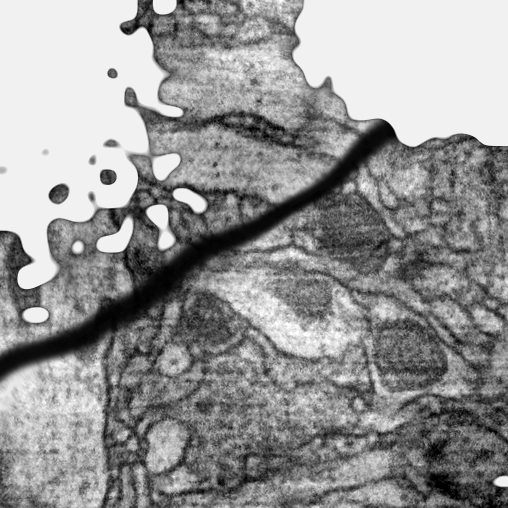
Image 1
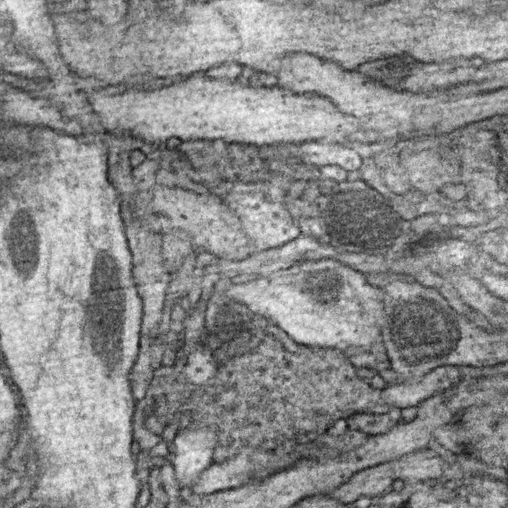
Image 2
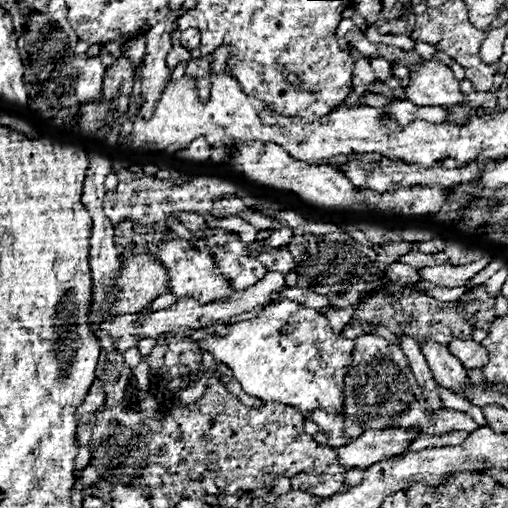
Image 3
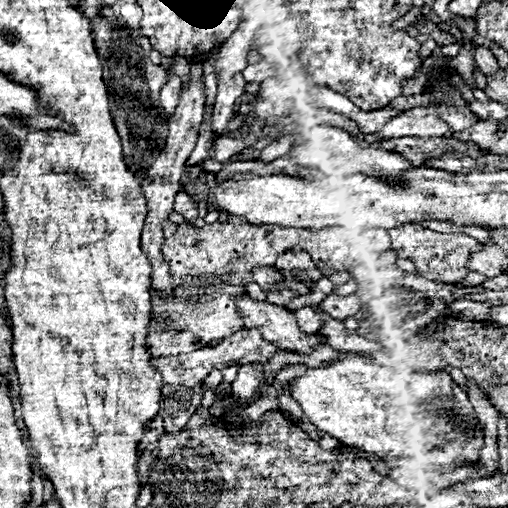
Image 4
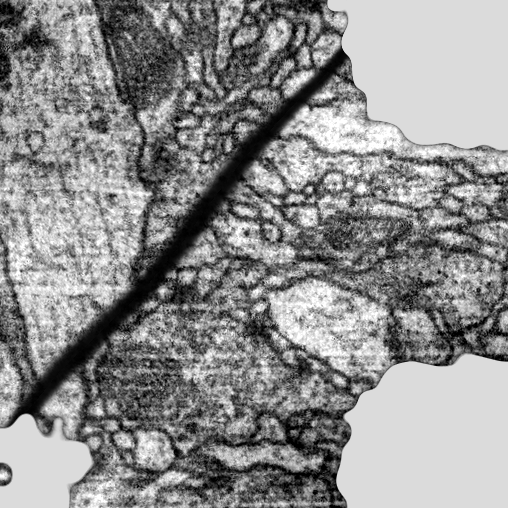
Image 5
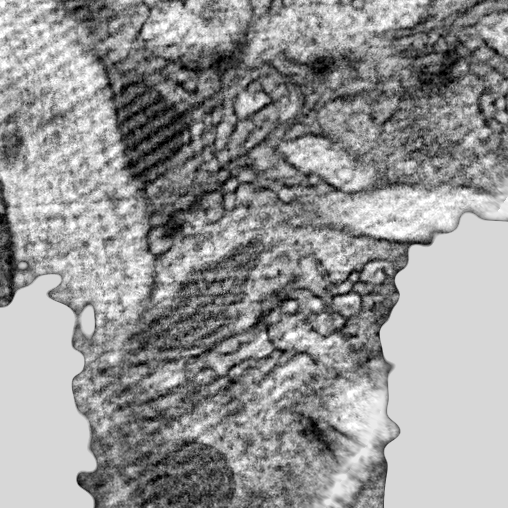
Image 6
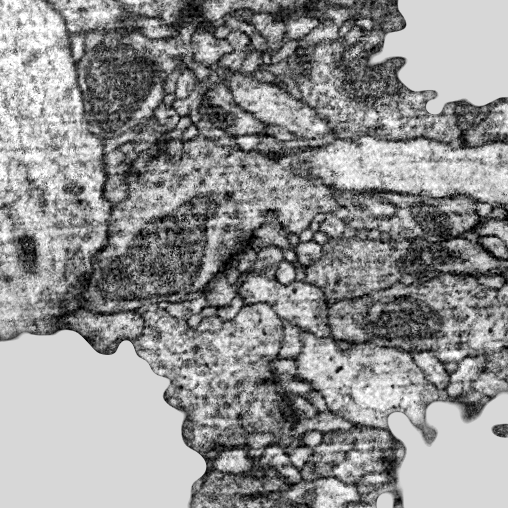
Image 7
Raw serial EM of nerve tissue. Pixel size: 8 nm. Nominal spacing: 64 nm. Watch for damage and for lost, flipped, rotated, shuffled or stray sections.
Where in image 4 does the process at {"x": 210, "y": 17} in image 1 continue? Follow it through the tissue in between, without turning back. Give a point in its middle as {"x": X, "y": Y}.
{"x": 256, "y": 73}

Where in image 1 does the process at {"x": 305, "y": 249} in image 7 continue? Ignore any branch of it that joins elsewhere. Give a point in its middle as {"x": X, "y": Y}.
{"x": 310, "y": 244}

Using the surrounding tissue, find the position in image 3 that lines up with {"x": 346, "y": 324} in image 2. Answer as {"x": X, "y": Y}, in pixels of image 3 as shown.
{"x": 303, "y": 374}

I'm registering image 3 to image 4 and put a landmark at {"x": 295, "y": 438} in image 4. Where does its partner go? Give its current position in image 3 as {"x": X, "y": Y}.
{"x": 229, "y": 406}

